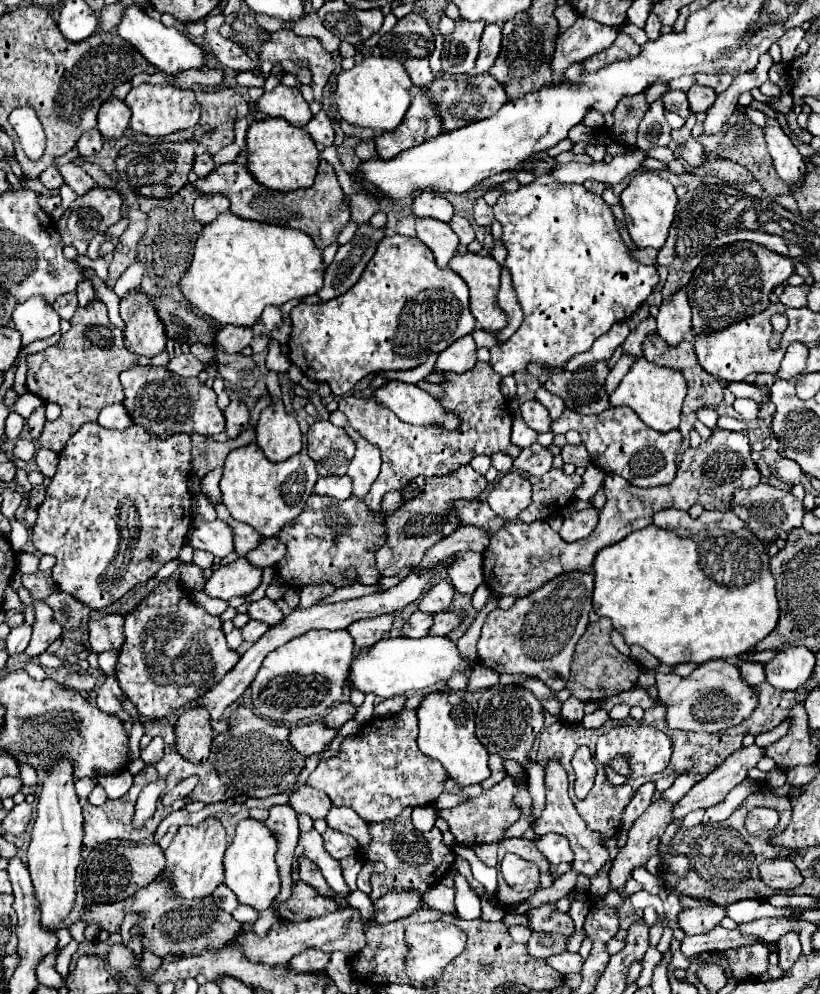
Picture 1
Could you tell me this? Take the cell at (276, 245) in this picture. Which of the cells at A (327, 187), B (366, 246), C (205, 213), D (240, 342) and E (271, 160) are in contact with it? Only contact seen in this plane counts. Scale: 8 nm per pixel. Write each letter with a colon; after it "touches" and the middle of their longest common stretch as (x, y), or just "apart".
A: touches (278, 225)
B: touches (323, 282)
C: touches (215, 217)
D: touches (237, 325)
E: apart

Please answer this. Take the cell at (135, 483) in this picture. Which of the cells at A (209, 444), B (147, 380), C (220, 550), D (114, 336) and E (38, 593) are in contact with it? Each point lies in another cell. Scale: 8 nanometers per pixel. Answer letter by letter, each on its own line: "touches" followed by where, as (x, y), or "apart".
A: touches (191, 453)
B: touches (156, 434)
C: touches (187, 532)
D: touches (76, 431)
E: touches (53, 579)

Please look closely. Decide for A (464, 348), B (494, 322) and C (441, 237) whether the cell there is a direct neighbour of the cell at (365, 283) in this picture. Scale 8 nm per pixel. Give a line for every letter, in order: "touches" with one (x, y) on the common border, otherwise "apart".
A: touches (454, 342)
B: touches (468, 293)
C: touches (432, 253)

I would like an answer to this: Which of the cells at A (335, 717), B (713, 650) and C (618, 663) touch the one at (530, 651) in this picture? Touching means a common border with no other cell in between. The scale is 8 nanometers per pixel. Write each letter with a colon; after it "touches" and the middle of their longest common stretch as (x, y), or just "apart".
A: apart
B: touches (592, 590)
C: touches (569, 667)

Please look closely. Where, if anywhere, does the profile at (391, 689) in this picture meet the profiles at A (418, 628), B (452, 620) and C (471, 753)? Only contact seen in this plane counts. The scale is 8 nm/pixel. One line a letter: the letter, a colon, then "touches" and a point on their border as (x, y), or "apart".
A: touches (415, 637)
B: touches (437, 635)
C: touches (435, 688)

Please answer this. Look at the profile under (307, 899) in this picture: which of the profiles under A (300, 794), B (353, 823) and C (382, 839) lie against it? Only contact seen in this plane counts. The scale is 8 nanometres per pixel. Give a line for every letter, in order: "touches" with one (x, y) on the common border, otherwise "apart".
A: apart
B: apart
C: apart

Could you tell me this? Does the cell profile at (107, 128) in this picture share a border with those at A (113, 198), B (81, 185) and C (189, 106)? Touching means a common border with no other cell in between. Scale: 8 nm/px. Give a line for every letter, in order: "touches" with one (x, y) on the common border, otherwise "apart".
A: apart
B: apart
C: touches (130, 111)

